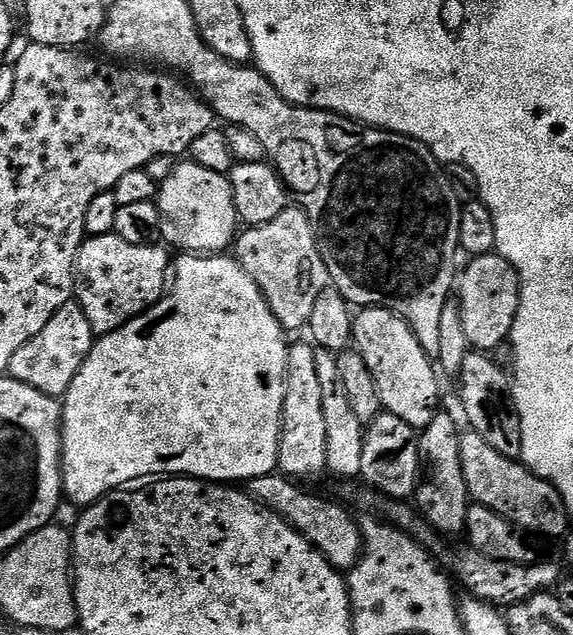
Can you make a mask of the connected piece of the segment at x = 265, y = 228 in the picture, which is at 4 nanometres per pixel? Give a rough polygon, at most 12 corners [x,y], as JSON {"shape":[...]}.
{"shape":[[286,206],[246,227],[235,258],[282,328],[330,287],[311,222]]}

